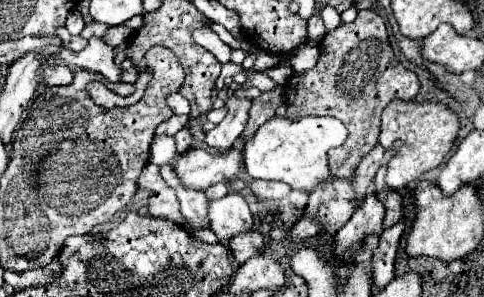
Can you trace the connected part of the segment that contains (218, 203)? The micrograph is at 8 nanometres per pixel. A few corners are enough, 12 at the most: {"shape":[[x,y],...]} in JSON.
{"shape":[[238,192],[210,202],[208,218],[220,242],[254,226]]}

